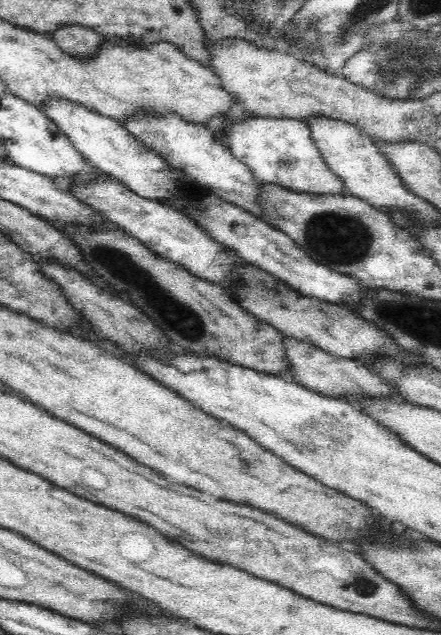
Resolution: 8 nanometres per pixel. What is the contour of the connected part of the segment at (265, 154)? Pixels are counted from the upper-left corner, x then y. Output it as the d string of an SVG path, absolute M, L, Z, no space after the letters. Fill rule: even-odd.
M219 114L220 126L215 130L219 133L221 143L228 146L230 154L249 168L253 173L253 179L258 183L268 182L269 184L279 184L283 188L288 188L295 192L312 192L313 194L344 194L346 188L340 177L338 177L322 159L311 140L309 127L303 121L289 117L267 117L249 115L243 119L233 120L229 115Z

